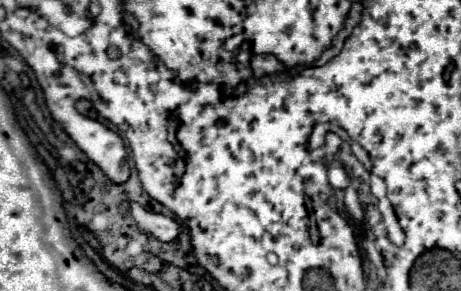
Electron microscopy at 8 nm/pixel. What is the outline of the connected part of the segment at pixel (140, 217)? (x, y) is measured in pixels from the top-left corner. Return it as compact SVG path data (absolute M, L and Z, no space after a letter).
M130 202L130 212L132 212L132 218L142 234L150 234L150 236L158 238L160 242L176 240L176 236L180 232L176 220L166 218L156 212L150 212L144 206L140 206L138 202Z

